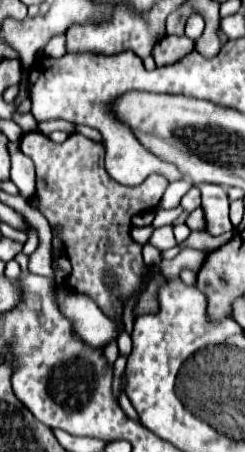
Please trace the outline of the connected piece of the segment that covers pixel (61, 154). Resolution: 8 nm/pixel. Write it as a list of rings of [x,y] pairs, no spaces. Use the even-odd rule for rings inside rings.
[[[30,131],[22,137],[20,149],[36,165],[36,191],[32,201],[36,201],[36,209],[48,219],[52,233],[62,239],[72,263],[72,273],[66,281],[68,287],[82,293],[84,285],[92,287],[92,279],[104,279],[104,275],[112,271],[118,281],[114,295],[106,299],[108,307],[102,307],[102,311],[110,319],[122,315],[124,301],[138,293],[146,271],[142,245],[130,235],[130,219],[136,213],[156,209],[168,181],[154,173],[136,187],[116,183],[104,169],[104,145],[80,133],[72,133],[64,143],[54,143],[46,135]],[[84,279],[88,279],[88,283],[84,283]]]

